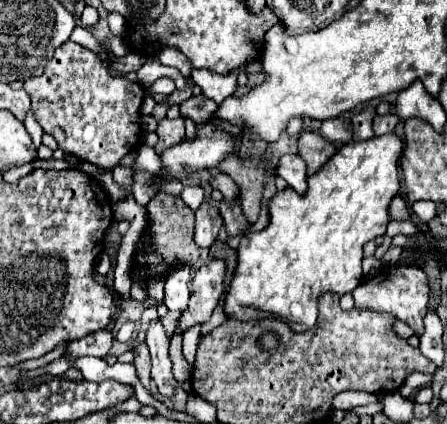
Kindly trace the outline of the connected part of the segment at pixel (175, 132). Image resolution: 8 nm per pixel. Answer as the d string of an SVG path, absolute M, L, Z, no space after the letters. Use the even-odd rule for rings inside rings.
M162 118L158 122L156 134L158 134L160 140L158 140L158 144L156 144L154 150L162 152L168 146L174 146L176 142L184 140L184 120L182 118Z

